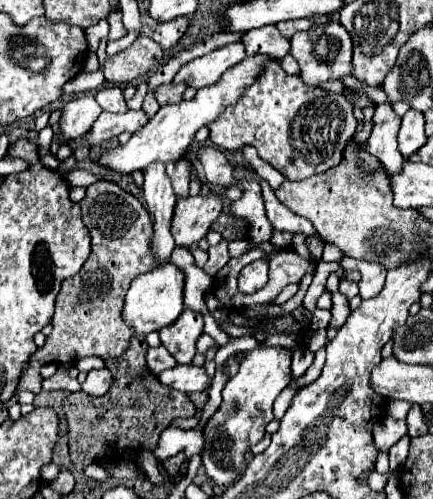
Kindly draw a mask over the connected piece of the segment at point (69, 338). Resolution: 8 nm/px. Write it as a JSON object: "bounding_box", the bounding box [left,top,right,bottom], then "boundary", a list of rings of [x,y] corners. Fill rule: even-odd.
{"bounding_box":[17,184,159,394],"boundary":[[[93,184],[81,200],[81,212],[83,224],[91,234],[91,254],[79,274],[63,280],[55,302],[55,316],[51,320],[53,332],[49,334],[45,346],[37,348],[33,354],[17,390],[39,394],[39,368],[51,362],[77,362],[85,356],[99,356],[103,360],[119,358],[133,338],[133,330],[121,318],[125,294],[133,278],[159,266],[159,260],[151,252],[151,216],[135,196],[115,184]],[[137,238],[145,244],[145,250],[137,250]]]}

